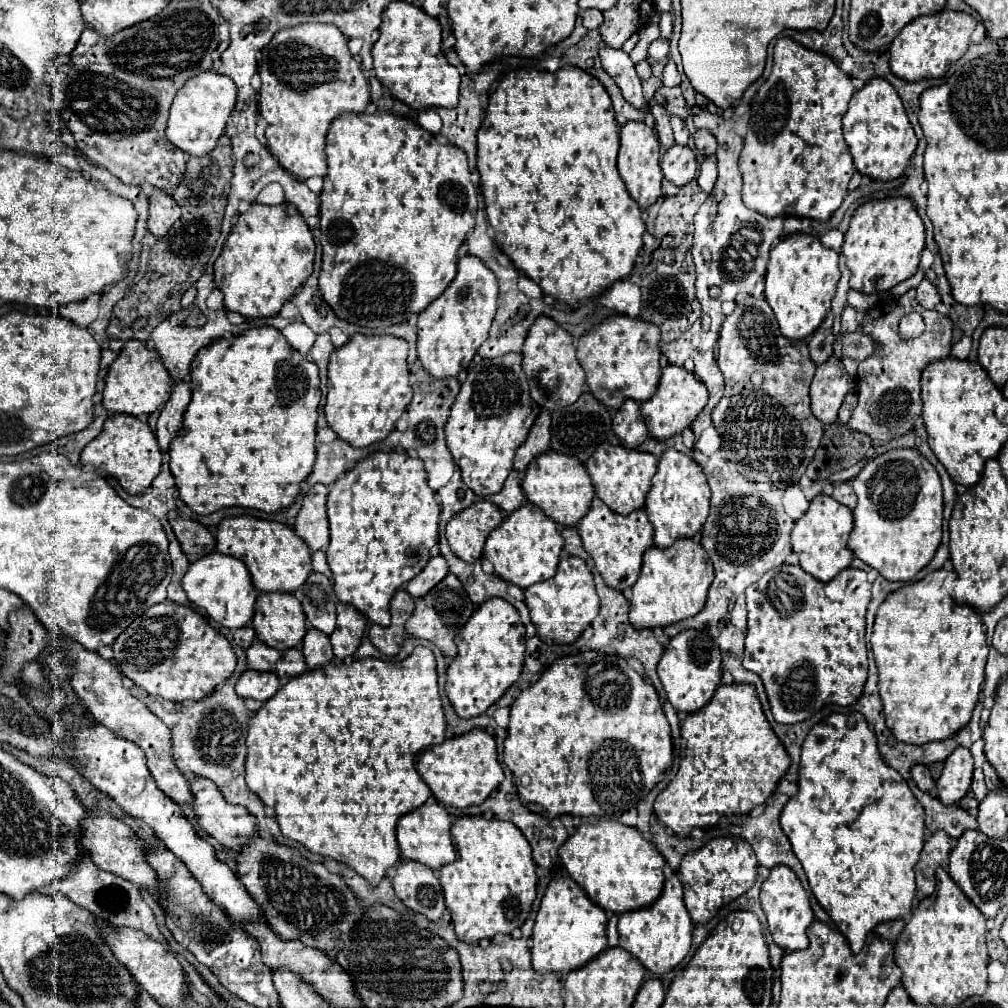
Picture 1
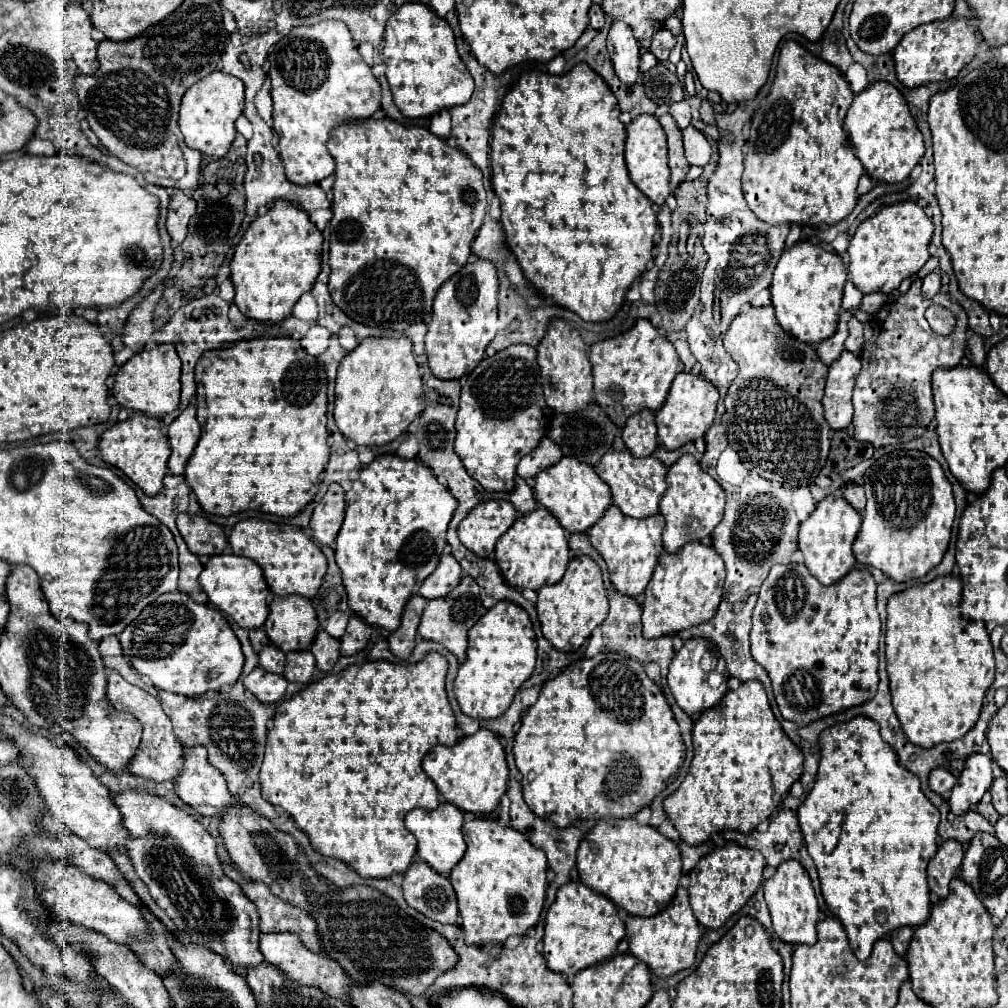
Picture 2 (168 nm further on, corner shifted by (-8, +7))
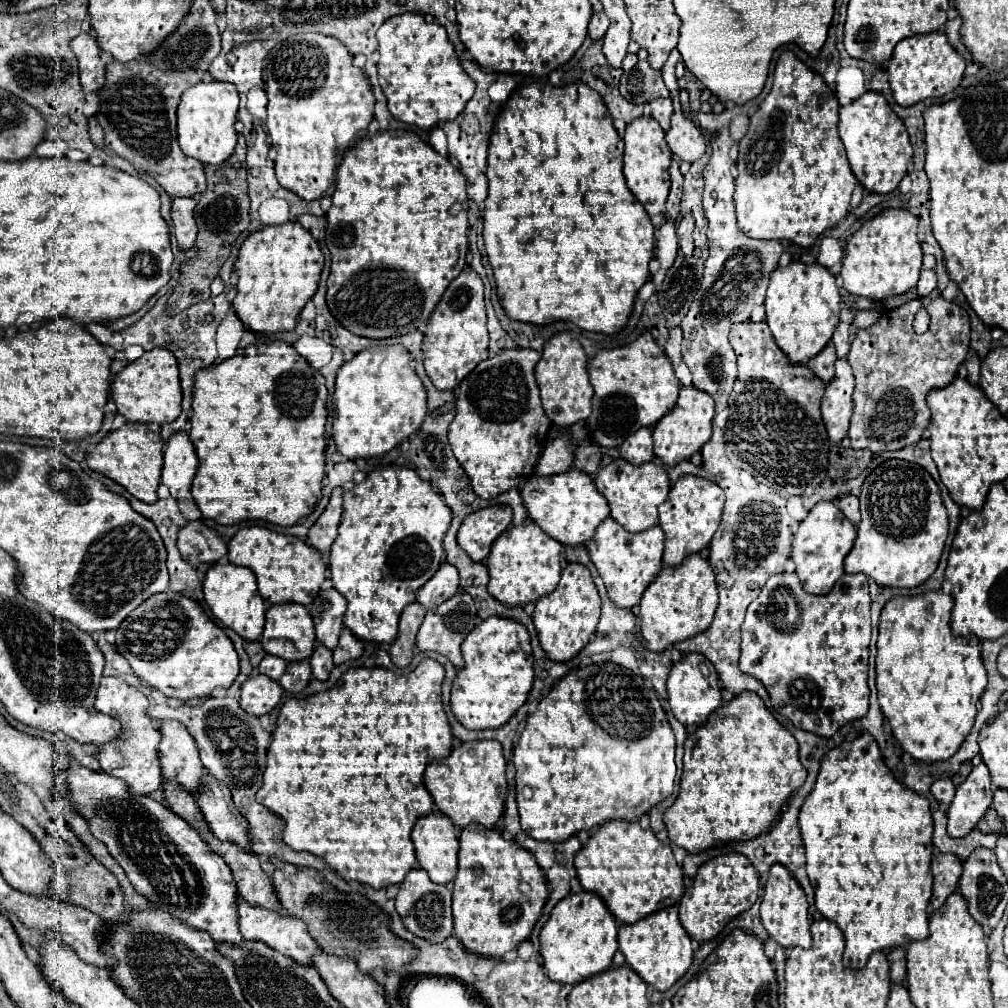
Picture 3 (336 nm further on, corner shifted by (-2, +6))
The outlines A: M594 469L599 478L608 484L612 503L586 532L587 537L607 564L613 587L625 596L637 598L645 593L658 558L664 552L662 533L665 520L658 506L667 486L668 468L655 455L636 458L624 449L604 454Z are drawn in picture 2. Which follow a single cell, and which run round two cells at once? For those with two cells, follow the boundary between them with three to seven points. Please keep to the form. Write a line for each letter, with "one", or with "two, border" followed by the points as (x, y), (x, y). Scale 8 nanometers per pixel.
A: two, border (611, 503), (625, 515), (637, 519), (658, 513)

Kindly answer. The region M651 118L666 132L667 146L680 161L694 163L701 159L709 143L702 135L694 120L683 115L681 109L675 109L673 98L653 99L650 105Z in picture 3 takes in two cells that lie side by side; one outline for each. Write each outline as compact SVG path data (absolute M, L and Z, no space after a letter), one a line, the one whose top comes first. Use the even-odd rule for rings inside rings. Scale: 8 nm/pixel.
M669 96L668 98L658 98L653 99L650 105L651 118L653 118L658 126L663 129L663 131L669 131L670 119L675 112L673 98Z
M675 109L665 140L672 155L676 155L680 161L687 163L694 163L701 159L709 147L699 126L693 119L685 117L681 109Z

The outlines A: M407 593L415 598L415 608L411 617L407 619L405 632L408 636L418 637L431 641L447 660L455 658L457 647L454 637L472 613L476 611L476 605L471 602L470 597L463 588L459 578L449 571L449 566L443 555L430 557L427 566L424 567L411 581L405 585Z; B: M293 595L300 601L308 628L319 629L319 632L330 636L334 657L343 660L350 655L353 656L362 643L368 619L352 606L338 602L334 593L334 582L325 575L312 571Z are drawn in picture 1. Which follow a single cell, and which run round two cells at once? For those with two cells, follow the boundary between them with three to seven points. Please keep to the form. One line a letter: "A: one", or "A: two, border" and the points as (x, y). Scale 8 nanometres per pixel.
A: two, border (450, 572), (428, 592), (415, 598)
B: two, border (338, 602), (335, 606), (335, 625), (330, 636)

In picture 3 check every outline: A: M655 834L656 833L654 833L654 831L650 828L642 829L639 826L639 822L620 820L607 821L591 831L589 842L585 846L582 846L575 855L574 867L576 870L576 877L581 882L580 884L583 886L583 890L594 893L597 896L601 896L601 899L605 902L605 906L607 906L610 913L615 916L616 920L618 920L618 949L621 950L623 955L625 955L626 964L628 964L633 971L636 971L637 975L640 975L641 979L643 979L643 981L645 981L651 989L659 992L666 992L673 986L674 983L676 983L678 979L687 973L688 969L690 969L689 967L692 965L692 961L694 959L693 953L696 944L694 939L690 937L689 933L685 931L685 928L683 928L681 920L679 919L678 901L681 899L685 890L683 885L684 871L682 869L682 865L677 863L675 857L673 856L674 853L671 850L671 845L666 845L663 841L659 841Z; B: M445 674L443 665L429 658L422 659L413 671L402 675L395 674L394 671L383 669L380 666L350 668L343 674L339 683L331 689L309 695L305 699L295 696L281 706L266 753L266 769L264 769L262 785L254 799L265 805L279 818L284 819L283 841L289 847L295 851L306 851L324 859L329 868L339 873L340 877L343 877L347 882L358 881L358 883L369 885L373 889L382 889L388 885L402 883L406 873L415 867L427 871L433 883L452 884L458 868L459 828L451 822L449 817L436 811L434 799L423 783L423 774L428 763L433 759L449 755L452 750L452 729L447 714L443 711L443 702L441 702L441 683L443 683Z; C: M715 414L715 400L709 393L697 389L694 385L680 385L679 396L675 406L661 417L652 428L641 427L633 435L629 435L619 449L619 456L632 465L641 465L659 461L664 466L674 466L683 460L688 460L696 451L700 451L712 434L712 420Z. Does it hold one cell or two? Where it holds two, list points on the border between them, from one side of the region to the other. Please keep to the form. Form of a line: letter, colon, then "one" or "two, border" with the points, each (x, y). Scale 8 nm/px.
A: two, border (677, 904), (670, 904), (635, 922), (619, 924)
B: two, border (435, 810), (423, 814), (414, 823), (410, 831), (417, 866)
C: two, border (652, 428), (652, 451), (656, 458)

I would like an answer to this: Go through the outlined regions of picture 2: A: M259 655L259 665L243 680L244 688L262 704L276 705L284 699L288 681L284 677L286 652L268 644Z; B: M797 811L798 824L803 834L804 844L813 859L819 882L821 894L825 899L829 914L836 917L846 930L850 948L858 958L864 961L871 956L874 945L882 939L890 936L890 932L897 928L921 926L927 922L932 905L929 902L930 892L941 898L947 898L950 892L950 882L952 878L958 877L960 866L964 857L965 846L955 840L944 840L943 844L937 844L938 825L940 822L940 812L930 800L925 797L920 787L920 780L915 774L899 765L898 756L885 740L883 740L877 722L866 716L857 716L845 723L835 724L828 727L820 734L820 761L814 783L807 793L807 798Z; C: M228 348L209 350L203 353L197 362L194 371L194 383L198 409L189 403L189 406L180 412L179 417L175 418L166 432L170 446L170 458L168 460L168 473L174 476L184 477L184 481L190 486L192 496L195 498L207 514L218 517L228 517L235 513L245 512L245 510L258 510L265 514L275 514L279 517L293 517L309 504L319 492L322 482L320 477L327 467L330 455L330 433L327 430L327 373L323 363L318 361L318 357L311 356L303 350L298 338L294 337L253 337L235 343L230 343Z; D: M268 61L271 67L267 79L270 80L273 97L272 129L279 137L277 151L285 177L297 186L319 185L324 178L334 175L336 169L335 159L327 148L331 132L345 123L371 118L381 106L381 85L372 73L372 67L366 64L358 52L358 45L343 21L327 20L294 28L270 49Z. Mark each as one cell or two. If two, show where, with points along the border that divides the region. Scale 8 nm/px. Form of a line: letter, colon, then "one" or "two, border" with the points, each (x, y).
A: two, border (258, 665), (266, 671), (283, 675)
B: two, border (938, 846), (925, 870), (930, 891)
C: two, border (197, 409), (196, 420), (200, 426), (200, 437), (186, 461), (184, 476)
D: one

